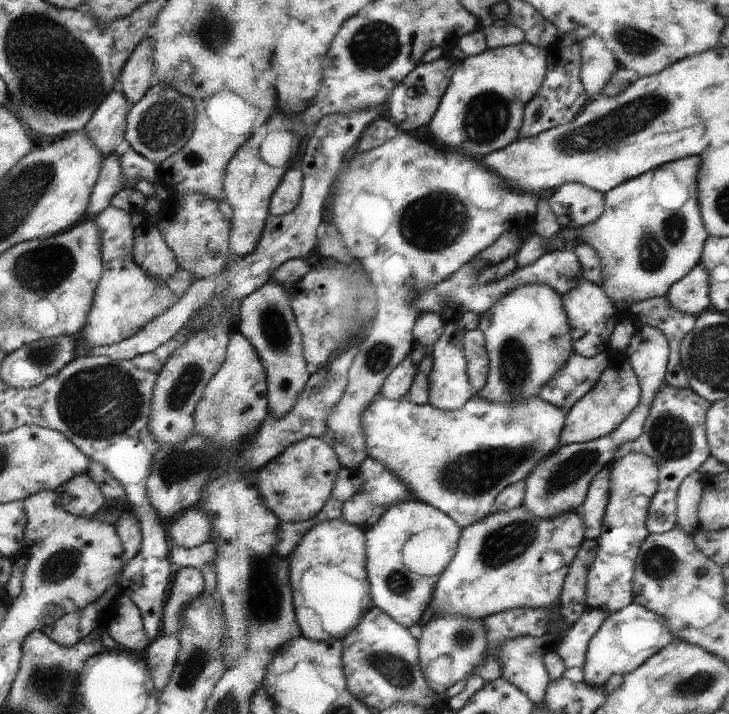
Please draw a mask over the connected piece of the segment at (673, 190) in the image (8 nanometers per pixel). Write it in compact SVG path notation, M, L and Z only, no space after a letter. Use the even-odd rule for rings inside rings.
M699 156L686 157L623 182L606 194L603 215L581 229L583 242L589 242L601 260L600 286L617 304L617 309L624 310L623 314L638 301L666 295L675 282L702 262L703 248L710 236L699 207L698 176L702 164L703 158Z

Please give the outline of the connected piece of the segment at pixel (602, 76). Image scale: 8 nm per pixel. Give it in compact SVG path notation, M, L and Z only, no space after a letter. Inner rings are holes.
M591 35L579 42L581 46L581 81L593 99L602 96L603 88L620 67L613 52L600 35Z

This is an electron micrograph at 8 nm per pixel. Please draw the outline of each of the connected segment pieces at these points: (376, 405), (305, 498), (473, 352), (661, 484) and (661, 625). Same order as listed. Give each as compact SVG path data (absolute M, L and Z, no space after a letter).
M378 396L362 413L361 418L368 457L378 459L385 467L394 471L407 486L410 498L444 511L460 527L474 525L494 513L496 510L492 505L496 497L507 486L520 480L525 481L535 470L535 466L561 445L565 424L564 410L539 396L510 405L472 396L462 409L455 411L433 407L429 402L417 405L408 398L393 401Z
M310 437L295 442L258 472L259 489L267 505L279 517L281 524L305 521L318 516L332 497L338 471L343 468L338 454L323 438Z
M479 328L465 331L464 350L467 359L467 374L474 391L482 389L490 372L490 355L487 353L486 336Z
M664 383L652 401L643 433L633 441L619 446L620 457L630 452L638 453L655 459L657 464L659 476L657 491L651 498L647 512L647 531L650 534L665 533L676 528L679 486L686 476L697 471L711 455L706 433L707 410L711 405L689 386L679 389Z
M632 602L623 609L610 613L598 632L590 639L582 667L583 681L590 686L604 687L610 676L613 674L624 676L626 673L634 672L673 640L674 635L662 615Z

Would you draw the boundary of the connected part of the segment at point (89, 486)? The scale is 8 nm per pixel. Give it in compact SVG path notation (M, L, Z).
M90 472L55 490L66 510L79 517L96 516L109 501Z

